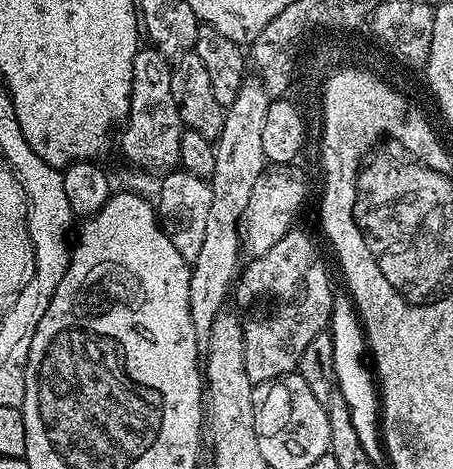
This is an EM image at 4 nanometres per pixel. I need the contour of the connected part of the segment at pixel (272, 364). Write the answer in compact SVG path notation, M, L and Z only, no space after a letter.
M292 229L269 249L269 253L250 260L251 265L238 276L233 291L233 303L241 312L243 336L245 337L245 373L249 373L252 385L266 385L283 375L296 370L302 354L318 334L328 330L331 321L332 296L331 279L319 260L319 251L315 243L303 231Z

